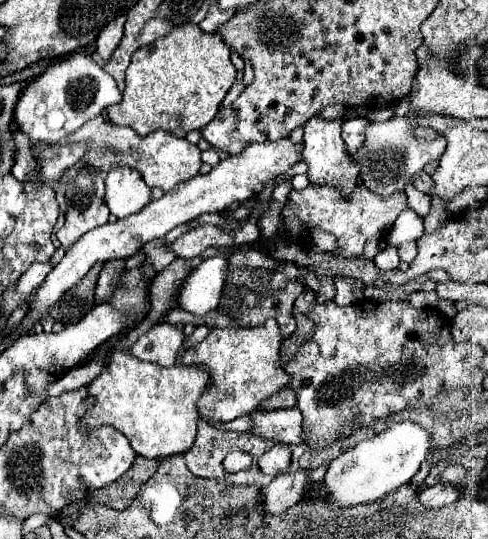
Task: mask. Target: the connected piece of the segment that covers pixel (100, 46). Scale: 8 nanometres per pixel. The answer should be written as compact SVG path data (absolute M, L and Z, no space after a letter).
M119 16L117 20L111 20L97 36L97 54L107 62L111 60L117 44L123 38L123 24L125 24L125 16Z

